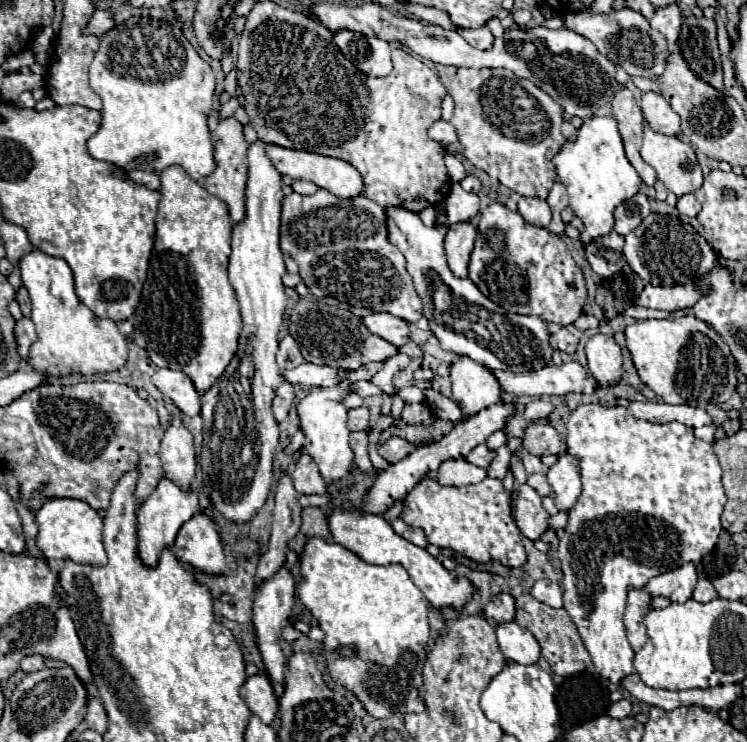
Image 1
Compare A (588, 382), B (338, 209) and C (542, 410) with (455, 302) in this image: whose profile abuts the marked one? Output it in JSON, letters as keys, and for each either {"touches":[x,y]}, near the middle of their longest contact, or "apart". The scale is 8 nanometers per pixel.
{"A":{"touches":[520,373]},"B":{"touches":[405,260]},"C":"apart"}

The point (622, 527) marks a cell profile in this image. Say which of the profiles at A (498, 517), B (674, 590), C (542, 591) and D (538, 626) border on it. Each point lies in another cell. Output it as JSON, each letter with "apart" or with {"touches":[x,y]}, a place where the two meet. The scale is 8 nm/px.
{"A":"apart","B":{"touches":[669,570]},"C":{"touches":[562,593]},"D":{"touches":[579,636]}}

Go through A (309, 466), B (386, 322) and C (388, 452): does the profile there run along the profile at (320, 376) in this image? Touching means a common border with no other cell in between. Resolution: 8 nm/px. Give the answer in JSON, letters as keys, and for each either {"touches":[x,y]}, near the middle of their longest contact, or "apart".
{"A":"apart","B":"apart","C":"apart"}

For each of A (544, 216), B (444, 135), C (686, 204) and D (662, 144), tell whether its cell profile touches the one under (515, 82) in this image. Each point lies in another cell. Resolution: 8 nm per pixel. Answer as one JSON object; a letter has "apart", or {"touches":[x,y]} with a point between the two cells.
{"A":{"touches":[533,197]},"B":{"touches":[456,131]},"C":"apart","D":"apart"}

